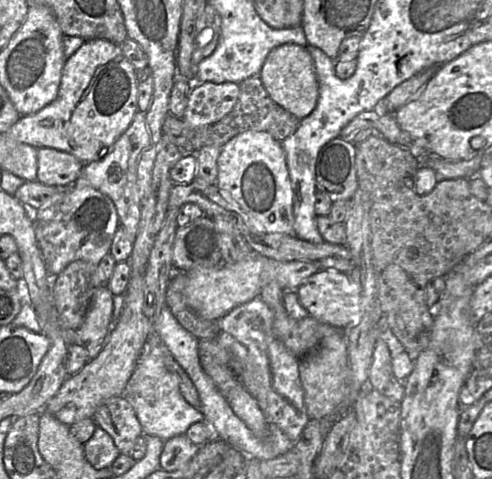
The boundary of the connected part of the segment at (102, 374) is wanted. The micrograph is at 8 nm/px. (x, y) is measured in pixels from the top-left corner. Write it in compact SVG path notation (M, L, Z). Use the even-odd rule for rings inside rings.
M132 275L125 292L125 304L119 319L108 334L100 353L75 374L69 375L58 392L46 403L45 412L71 426L85 418L93 418L96 409L111 397L124 395L124 388L142 354L150 332L150 322L143 313L145 275Z

